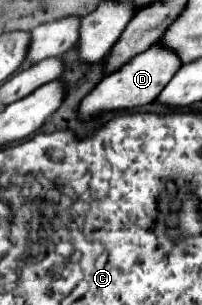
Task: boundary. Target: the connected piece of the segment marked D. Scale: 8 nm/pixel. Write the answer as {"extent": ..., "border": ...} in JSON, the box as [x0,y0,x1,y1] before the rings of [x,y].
{"extent":[79,43,181,119],"border":[[[155,43],[147,51],[135,55],[121,69],[103,77],[101,83],[83,99],[79,115],[89,119],[93,115],[99,115],[99,113],[111,111],[111,109],[133,109],[133,107],[147,105],[163,91],[163,87],[171,81],[171,77],[179,71],[179,67],[181,67],[181,57],[177,55],[177,51],[173,51],[171,47],[167,47],[163,43]]]}

